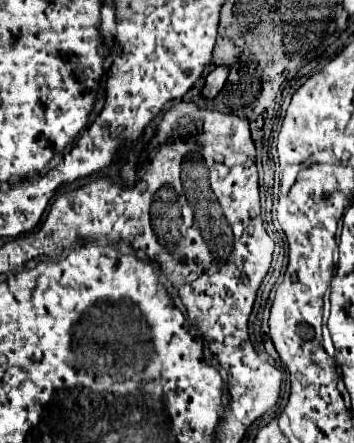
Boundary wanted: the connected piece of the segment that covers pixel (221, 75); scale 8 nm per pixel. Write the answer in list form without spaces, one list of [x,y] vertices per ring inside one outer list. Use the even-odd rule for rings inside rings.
[[[215,67],[209,75],[207,75],[207,81],[205,81],[205,87],[201,91],[201,95],[205,99],[213,99],[225,85],[227,81],[227,67]]]

